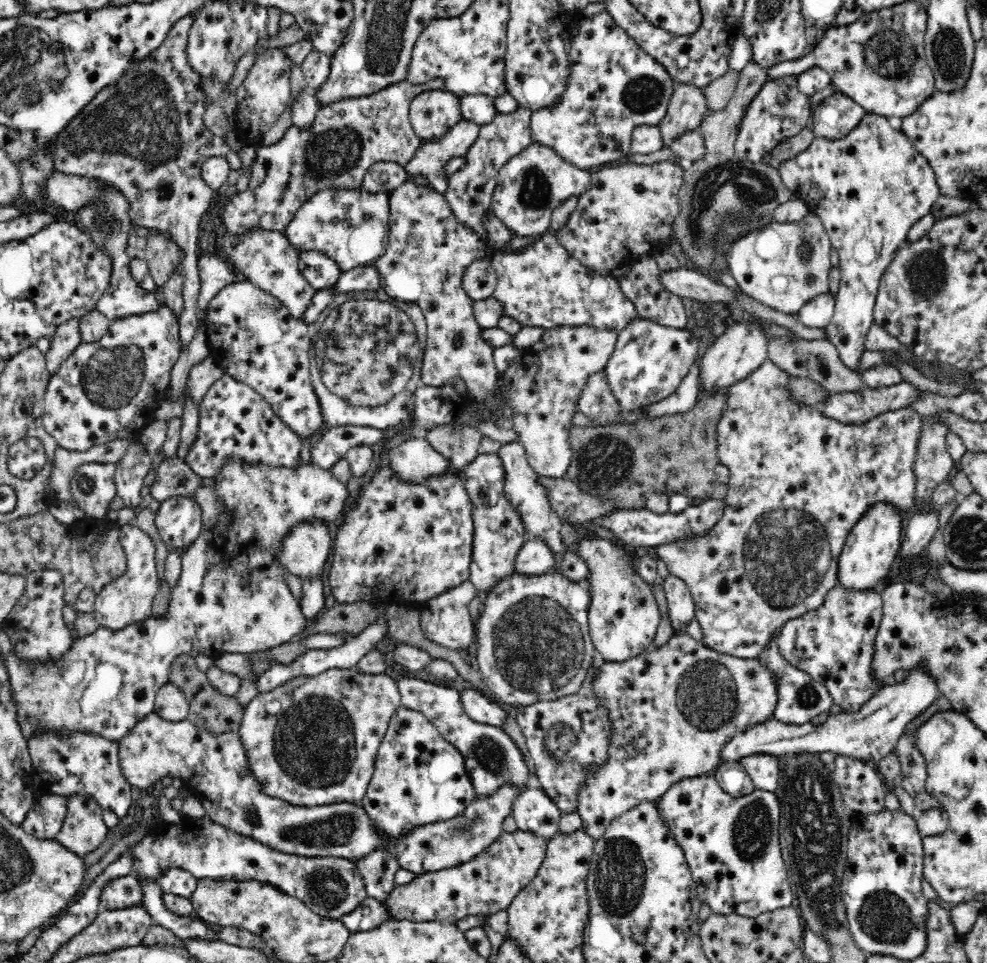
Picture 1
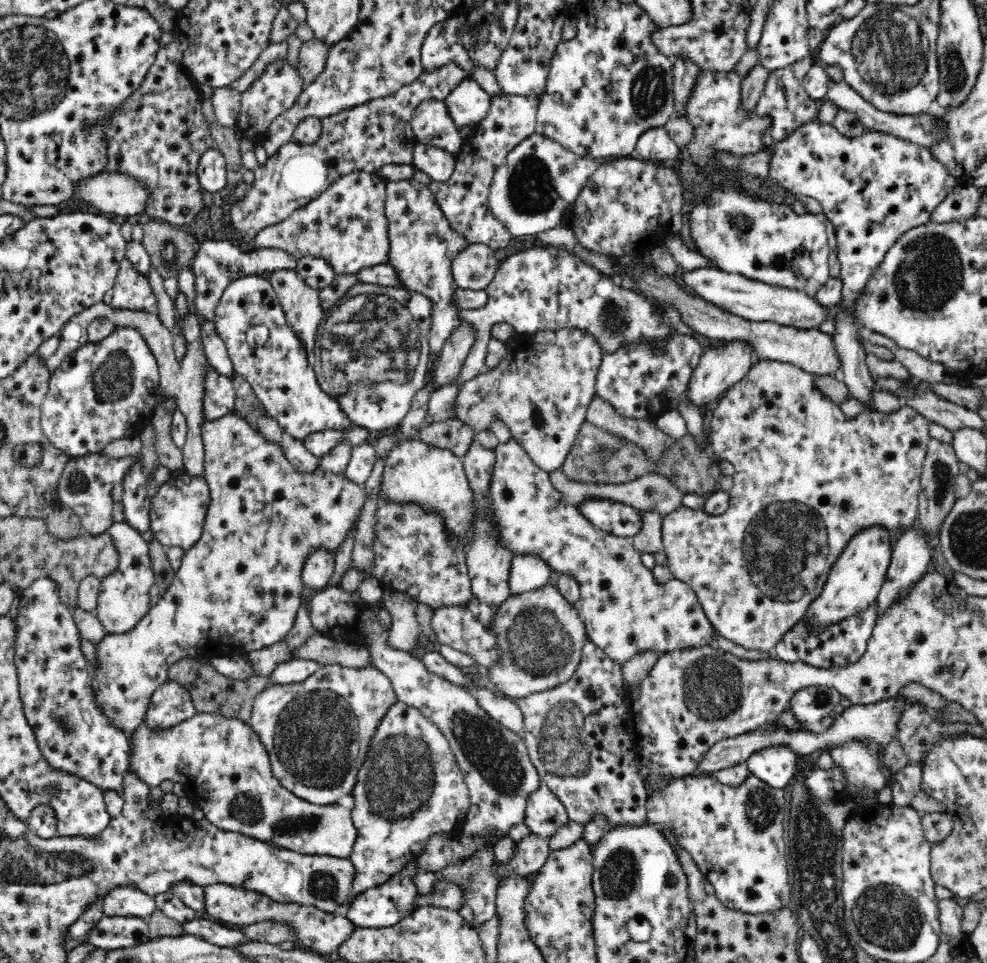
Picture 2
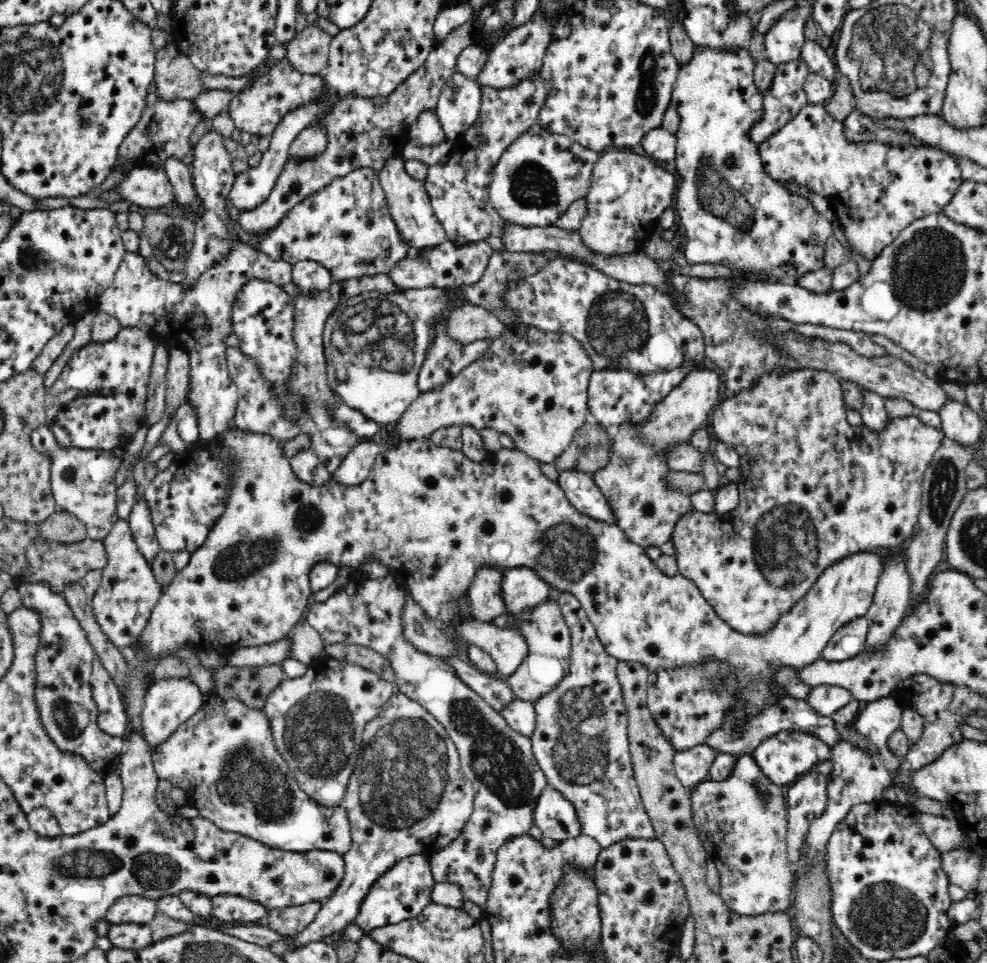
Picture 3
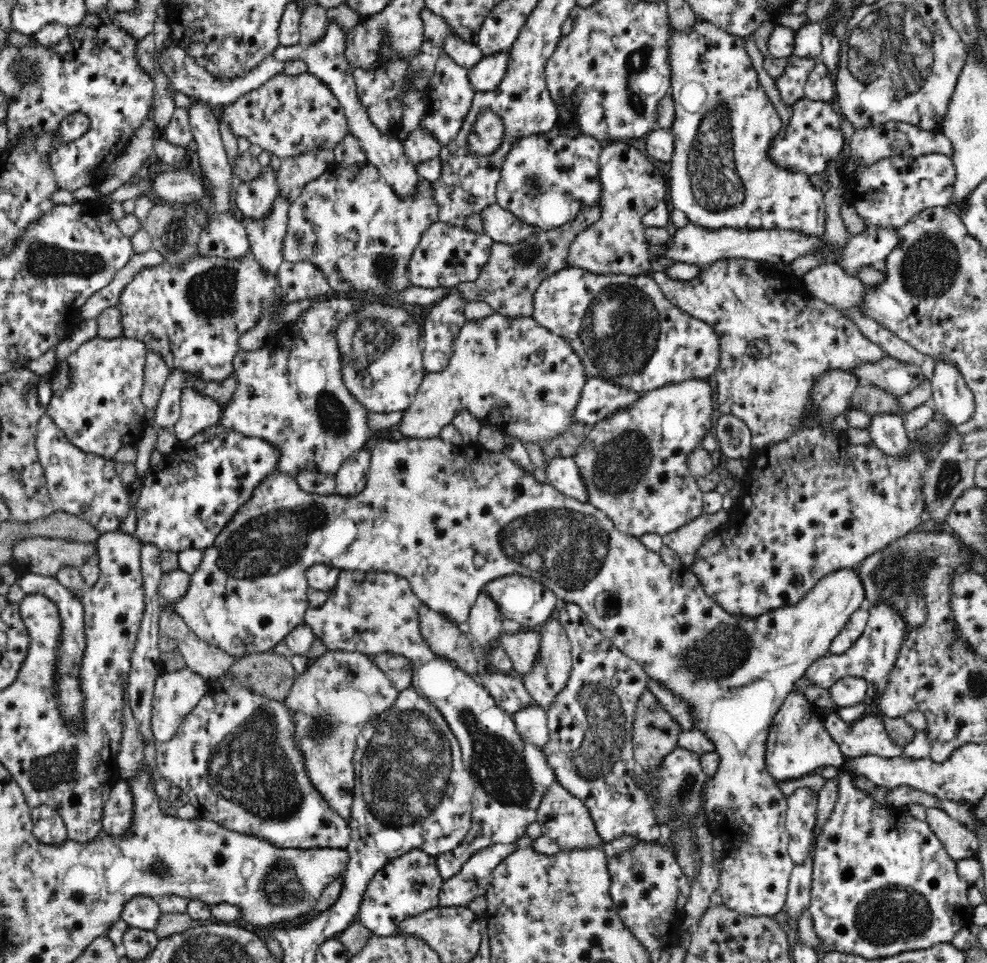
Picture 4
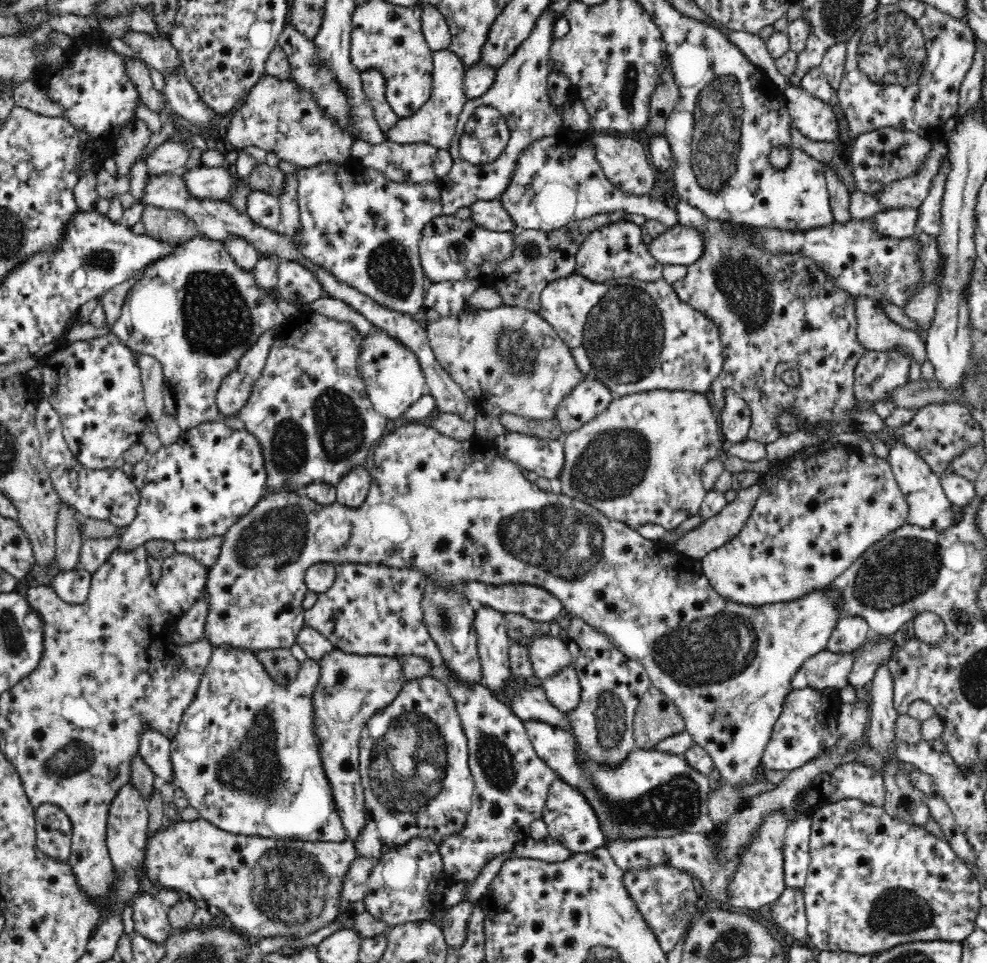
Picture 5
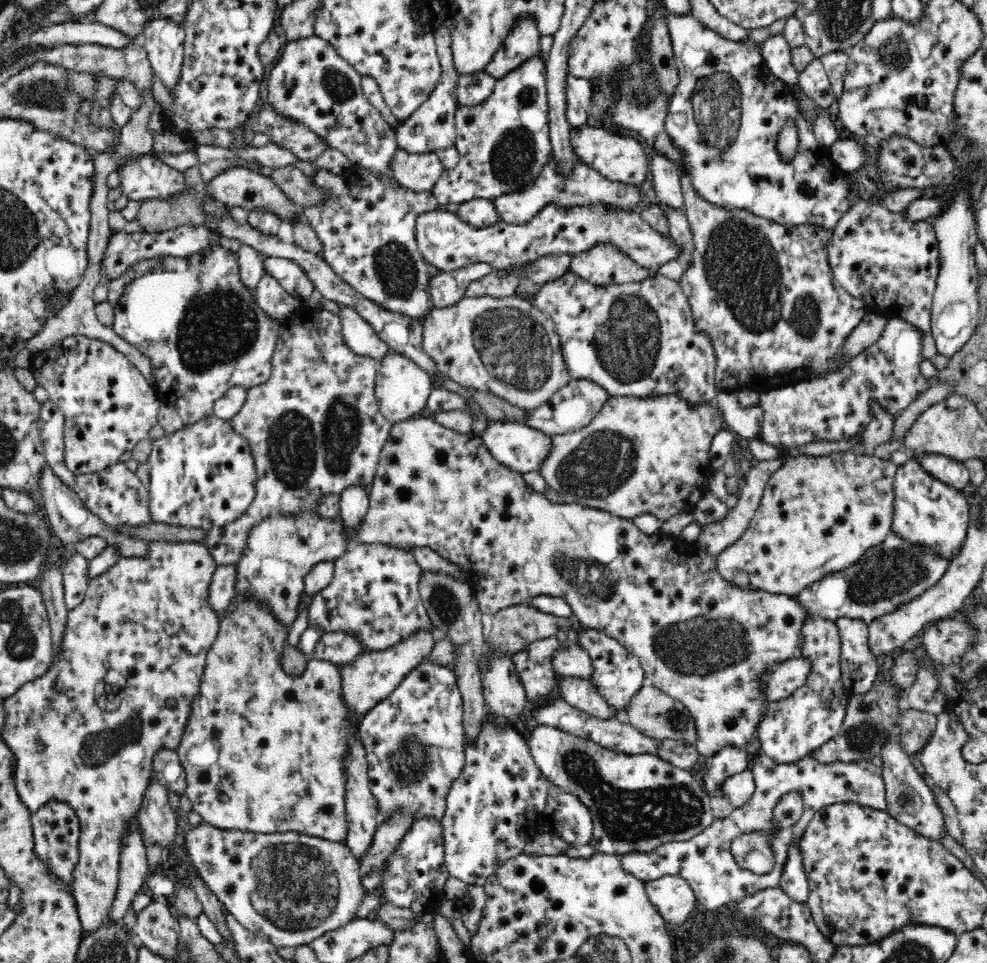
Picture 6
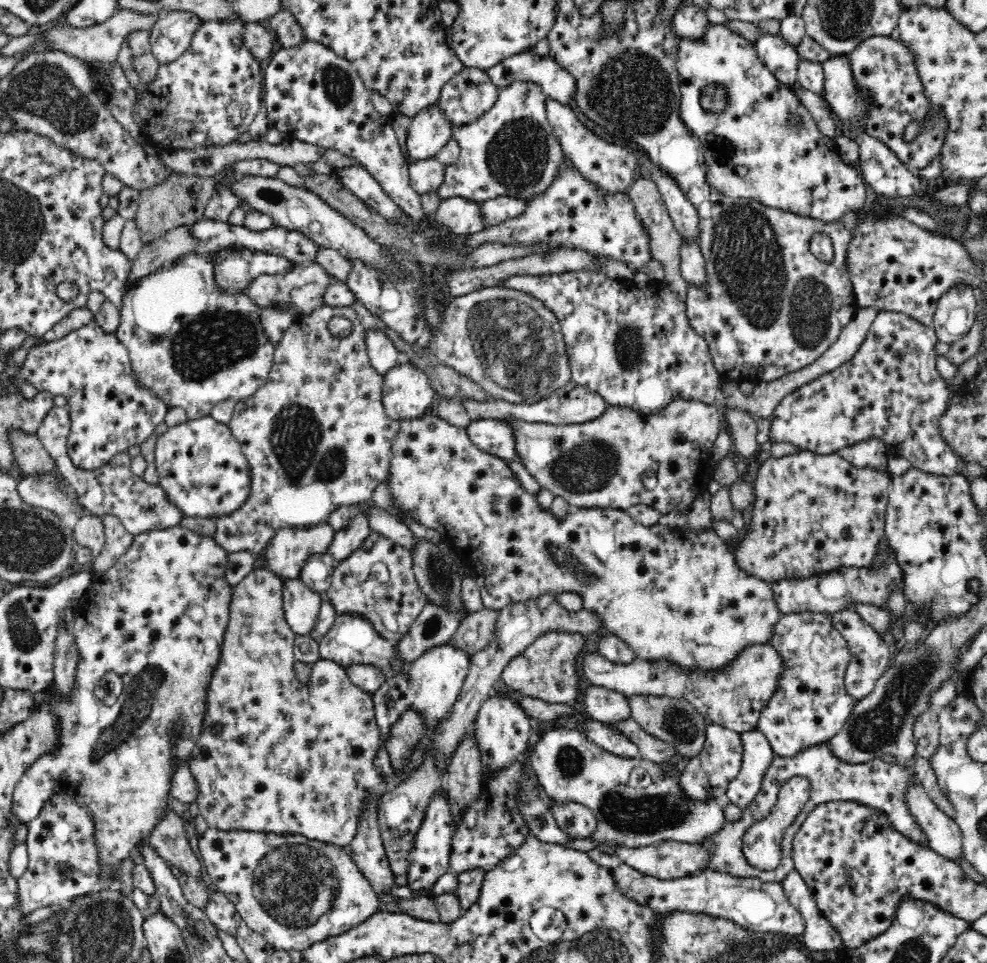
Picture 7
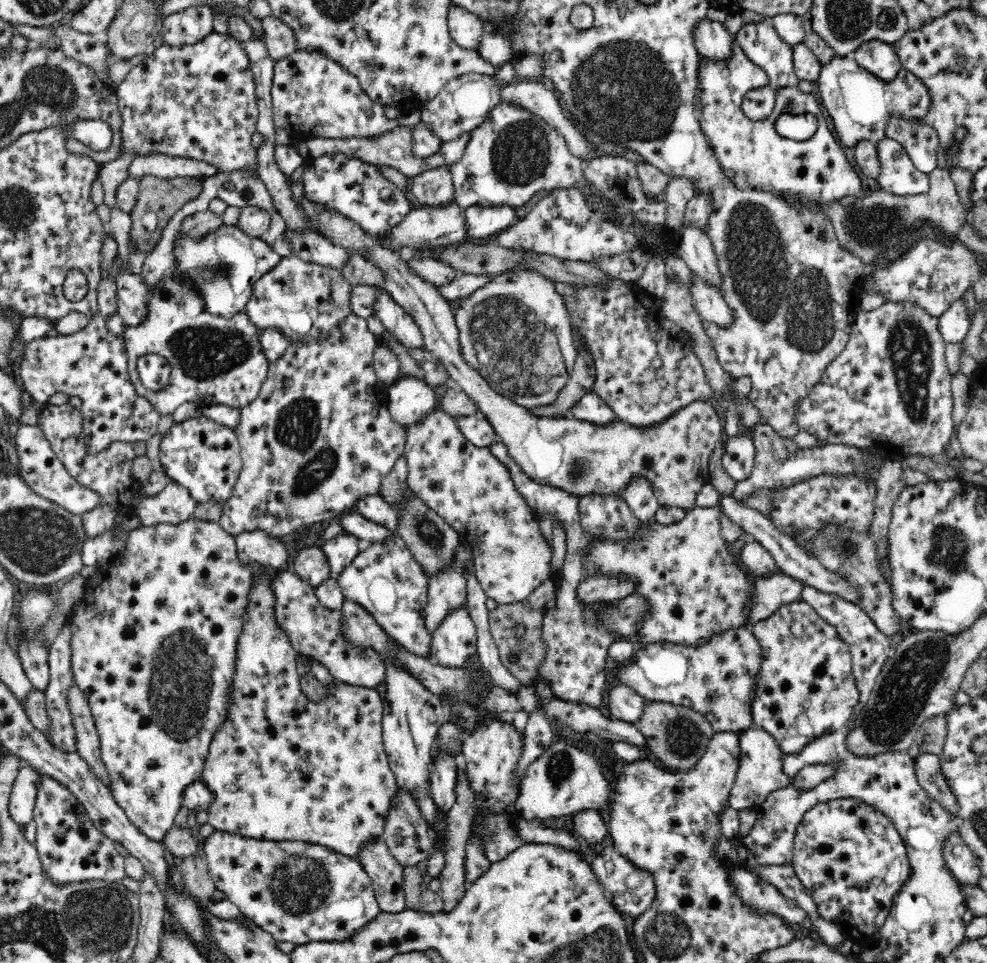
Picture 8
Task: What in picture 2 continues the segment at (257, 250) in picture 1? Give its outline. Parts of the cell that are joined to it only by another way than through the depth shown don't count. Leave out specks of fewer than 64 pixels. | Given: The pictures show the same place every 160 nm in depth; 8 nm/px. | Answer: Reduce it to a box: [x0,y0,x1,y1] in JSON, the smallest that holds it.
[266,270,325,365]

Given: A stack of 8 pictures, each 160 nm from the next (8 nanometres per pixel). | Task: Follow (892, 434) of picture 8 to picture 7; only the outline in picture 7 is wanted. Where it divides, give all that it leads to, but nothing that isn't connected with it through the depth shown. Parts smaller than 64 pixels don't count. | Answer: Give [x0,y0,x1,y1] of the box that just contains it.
[772,311,964,476]

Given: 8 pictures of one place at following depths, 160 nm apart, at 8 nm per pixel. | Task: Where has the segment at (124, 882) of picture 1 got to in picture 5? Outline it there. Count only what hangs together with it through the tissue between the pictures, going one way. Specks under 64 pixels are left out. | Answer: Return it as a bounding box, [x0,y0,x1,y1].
[132,894,177,945]

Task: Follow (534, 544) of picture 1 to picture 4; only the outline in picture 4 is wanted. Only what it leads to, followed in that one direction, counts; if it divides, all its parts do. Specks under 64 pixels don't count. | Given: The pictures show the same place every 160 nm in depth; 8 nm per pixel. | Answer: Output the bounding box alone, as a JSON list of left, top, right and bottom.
[481,575,557,628]

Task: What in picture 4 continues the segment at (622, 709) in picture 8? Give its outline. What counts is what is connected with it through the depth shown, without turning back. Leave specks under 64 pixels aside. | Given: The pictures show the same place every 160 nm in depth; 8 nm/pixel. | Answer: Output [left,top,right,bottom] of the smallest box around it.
[521,616,573,711]

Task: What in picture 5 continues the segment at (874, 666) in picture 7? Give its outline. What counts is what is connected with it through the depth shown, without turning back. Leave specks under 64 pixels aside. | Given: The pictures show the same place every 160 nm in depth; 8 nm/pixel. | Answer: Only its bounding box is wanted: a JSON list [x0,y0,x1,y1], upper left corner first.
[826,616,871,655]

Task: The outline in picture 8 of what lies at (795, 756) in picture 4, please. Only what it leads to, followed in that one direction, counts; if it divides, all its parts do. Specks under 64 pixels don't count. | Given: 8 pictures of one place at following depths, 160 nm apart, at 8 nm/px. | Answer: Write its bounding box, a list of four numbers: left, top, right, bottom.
[750,600,860,755]

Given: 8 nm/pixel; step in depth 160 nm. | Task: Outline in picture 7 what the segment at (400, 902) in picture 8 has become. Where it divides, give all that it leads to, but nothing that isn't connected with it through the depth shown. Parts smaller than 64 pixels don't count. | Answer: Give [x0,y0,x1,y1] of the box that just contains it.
[347,801,403,904]

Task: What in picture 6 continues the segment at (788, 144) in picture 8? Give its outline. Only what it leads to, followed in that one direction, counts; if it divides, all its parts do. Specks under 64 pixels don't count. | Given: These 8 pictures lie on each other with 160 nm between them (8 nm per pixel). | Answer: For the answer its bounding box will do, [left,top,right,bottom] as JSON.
[666,14,866,229]

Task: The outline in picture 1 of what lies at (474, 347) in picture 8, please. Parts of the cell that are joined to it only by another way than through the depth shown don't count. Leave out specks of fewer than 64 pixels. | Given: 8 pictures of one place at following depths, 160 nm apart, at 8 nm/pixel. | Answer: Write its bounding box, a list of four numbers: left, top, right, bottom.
[497,325,617,481]

